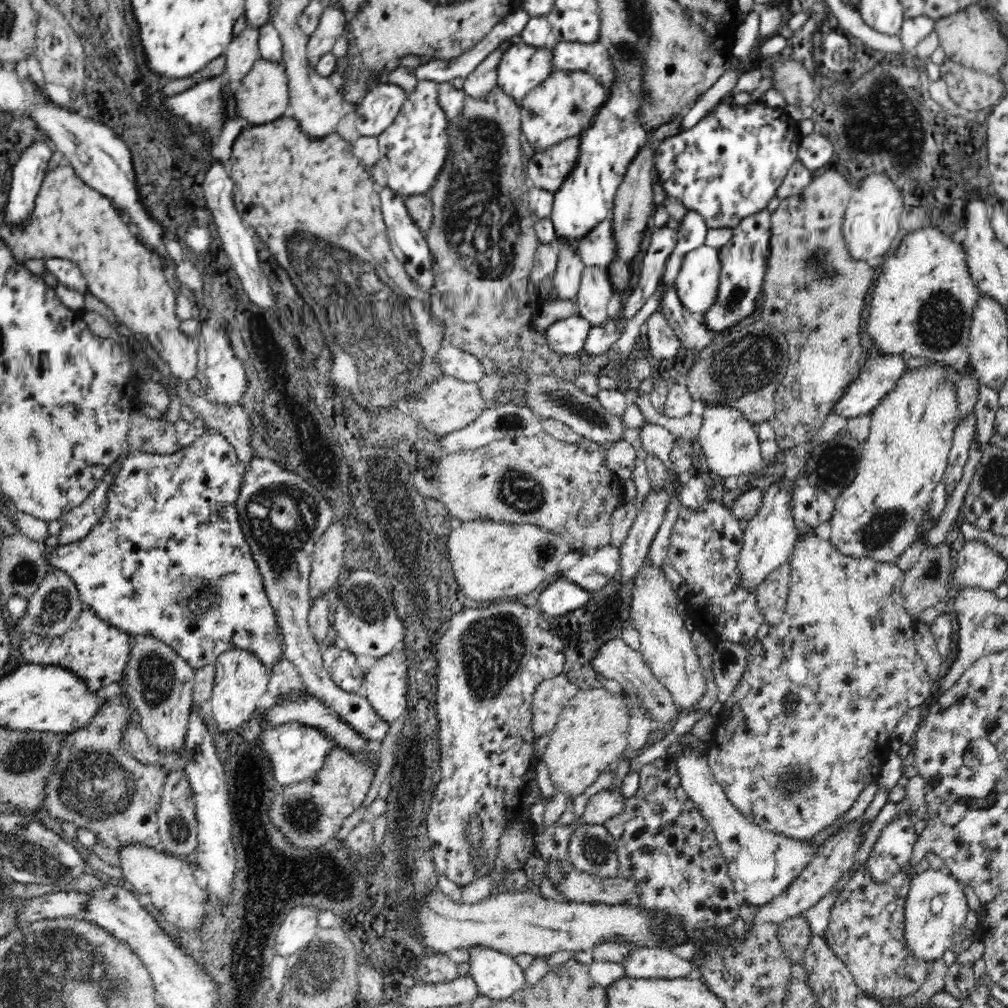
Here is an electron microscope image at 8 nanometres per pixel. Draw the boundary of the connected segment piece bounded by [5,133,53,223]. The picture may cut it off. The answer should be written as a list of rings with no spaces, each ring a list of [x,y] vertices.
[[[44,133],[40,140],[34,141],[22,153],[15,165],[6,204],[5,223],[25,223],[25,218],[33,211],[36,195],[52,158],[50,142],[51,137]]]

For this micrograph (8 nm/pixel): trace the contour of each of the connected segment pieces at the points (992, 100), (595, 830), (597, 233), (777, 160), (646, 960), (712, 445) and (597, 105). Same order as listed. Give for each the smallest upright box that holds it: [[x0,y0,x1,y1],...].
[[939,56,1006,113],[567,815,619,878],[577,219,619,270],[655,98,802,229],[623,946,694,979],[696,404,762,484],[521,72,607,152]]

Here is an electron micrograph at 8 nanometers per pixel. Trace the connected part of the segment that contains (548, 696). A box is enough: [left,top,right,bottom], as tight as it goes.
[531,673,579,738]

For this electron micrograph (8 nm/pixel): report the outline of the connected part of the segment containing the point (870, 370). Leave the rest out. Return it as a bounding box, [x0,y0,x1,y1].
[831,353,906,419]

